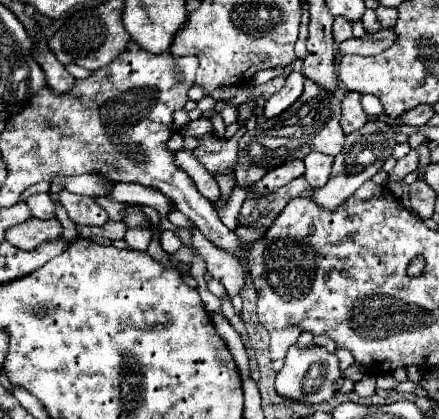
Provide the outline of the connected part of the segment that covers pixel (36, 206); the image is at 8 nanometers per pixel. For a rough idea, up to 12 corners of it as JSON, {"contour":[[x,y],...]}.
{"contour":[[48,193],[28,197],[36,219],[52,219],[56,205]]}

